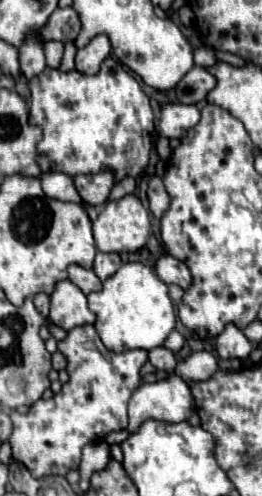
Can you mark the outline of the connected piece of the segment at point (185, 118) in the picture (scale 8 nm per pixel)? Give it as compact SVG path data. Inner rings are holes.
M166 105L162 109L162 119L158 123L160 135L168 139L182 139L200 121L200 111L196 105Z

